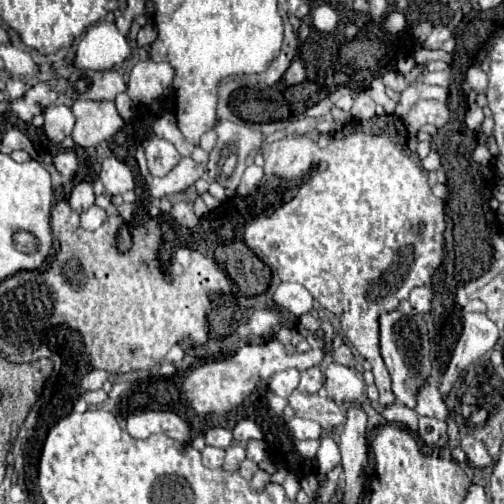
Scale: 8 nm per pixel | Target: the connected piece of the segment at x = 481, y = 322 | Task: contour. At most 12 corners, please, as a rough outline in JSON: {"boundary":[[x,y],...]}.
{"boundary":[[482,312],[464,314],[464,330],[446,368],[446,398],[468,364],[494,348],[498,328]]}

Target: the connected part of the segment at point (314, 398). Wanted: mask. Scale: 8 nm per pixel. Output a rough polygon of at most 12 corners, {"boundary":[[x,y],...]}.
{"boundary":[[294,390],[296,416],[328,432],[344,422],[344,410],[324,394]]}

